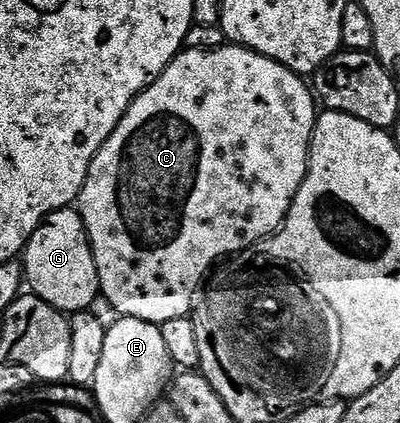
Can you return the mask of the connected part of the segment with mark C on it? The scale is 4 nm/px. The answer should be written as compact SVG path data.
M227 45L215 51L179 51L162 76L134 98L120 125L116 125L108 141L104 141L88 169L88 177L76 200L76 209L82 215L96 261L101 298L106 298L118 310L117 314L127 319L161 325L176 317L189 316L195 296L194 284L199 282L198 275L202 274L207 264L214 267L227 257L236 256L269 235L275 235L282 228L282 222L286 220L286 214L290 212L292 201L310 168L310 142L314 140L316 122L314 103L316 107L316 96L303 76L289 71L275 59L249 51L246 47Z

